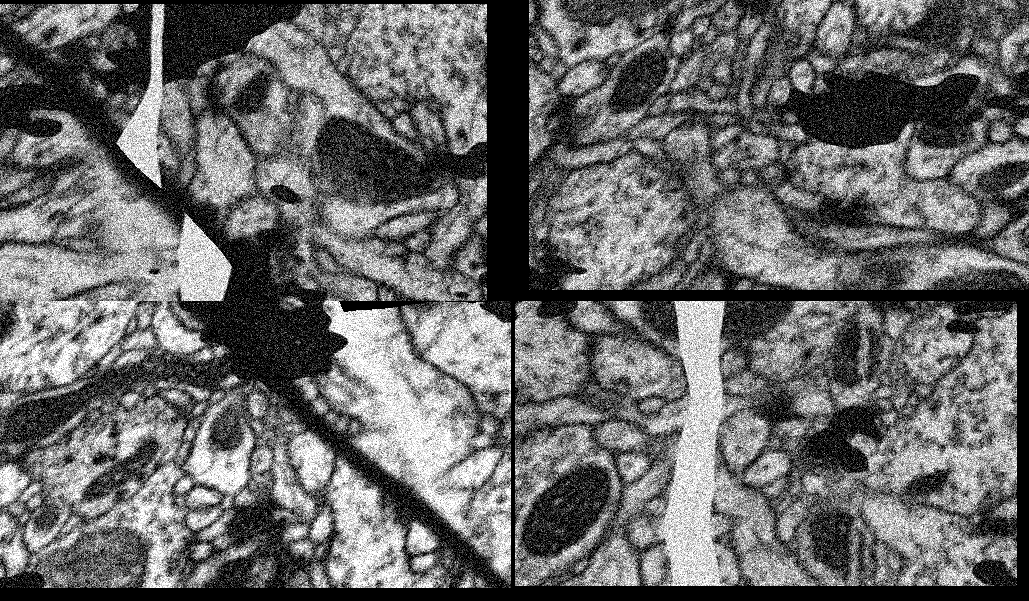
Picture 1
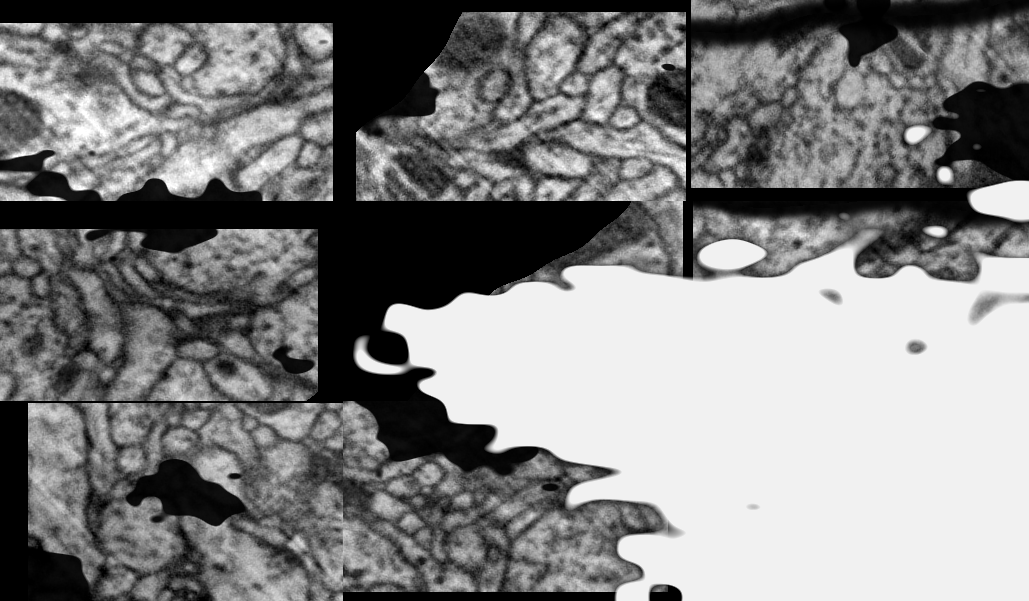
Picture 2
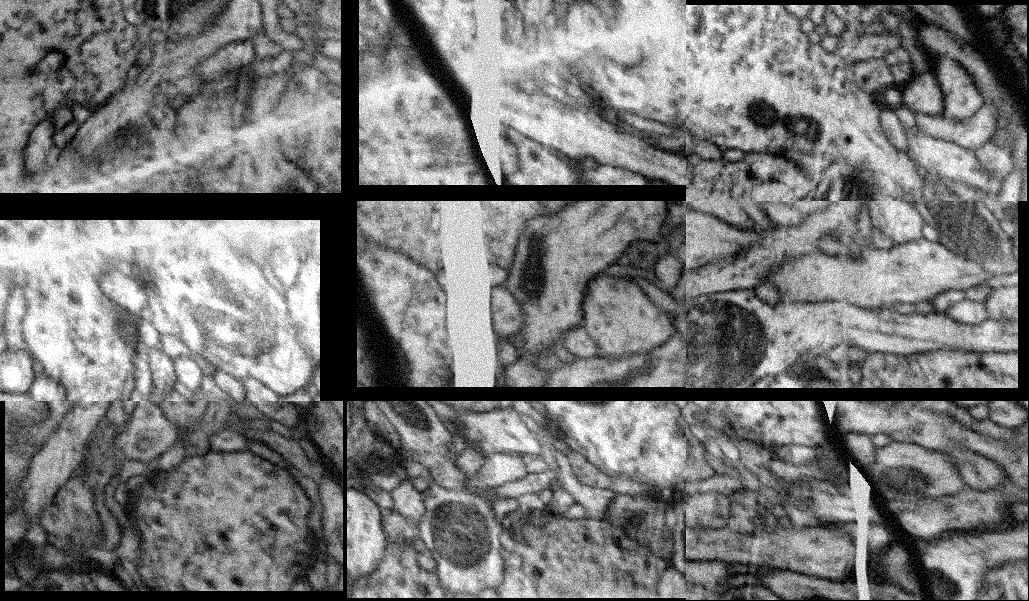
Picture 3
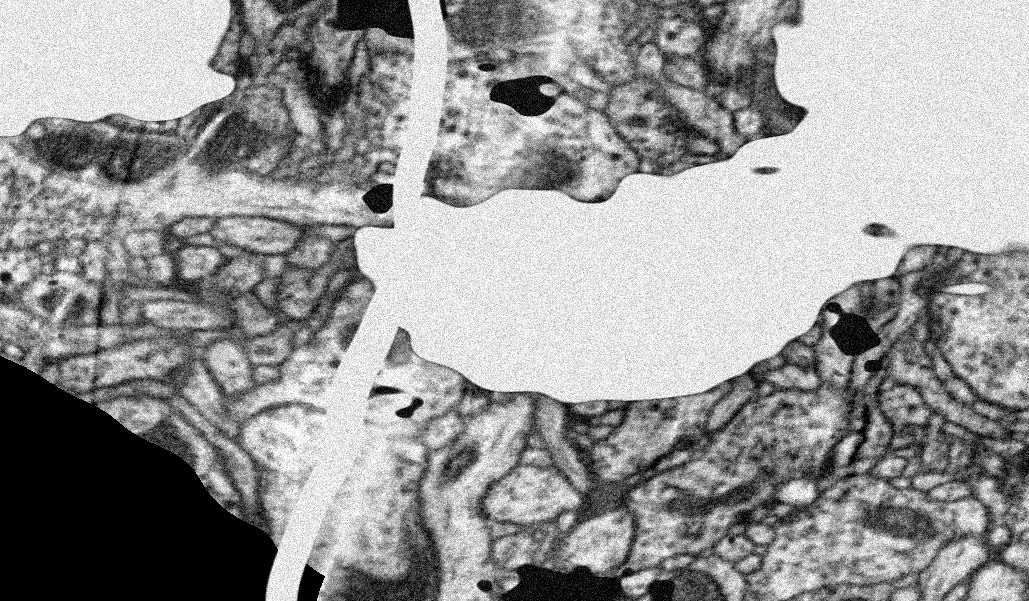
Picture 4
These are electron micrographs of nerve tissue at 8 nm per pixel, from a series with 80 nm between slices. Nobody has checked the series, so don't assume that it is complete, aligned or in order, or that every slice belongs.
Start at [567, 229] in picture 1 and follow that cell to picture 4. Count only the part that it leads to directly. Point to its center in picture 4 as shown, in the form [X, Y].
[1019, 321]

